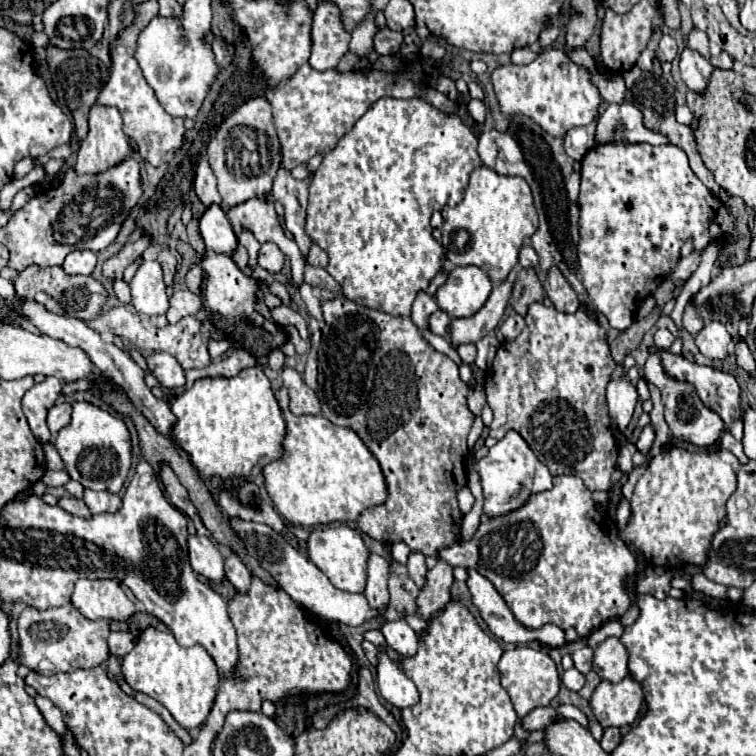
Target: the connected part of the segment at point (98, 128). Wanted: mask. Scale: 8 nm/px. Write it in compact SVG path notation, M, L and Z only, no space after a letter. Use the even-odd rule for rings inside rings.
M92 106L90 110L90 132L80 142L76 152L76 172L100 174L130 154L130 140L122 132L122 118L116 108Z

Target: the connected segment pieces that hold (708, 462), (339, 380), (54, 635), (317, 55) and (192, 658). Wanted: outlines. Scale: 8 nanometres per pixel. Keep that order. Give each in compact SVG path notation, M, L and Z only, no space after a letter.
M676 446L664 448L638 480L632 494L632 516L620 530L624 542L640 548L654 566L674 568L680 562L706 564L712 536L724 518L726 500L736 490L740 462L728 450L688 452Z
M336 296L334 300L330 300L328 304L322 304L322 310L324 310L324 322L328 324L330 332L326 338L322 338L322 344L320 344L320 350L318 350L318 390L316 390L316 396L322 404L322 414L336 426L344 426L344 428L350 428L354 430L360 440L368 446L368 450L374 454L374 458L378 460L380 468L382 468L382 474L384 474L384 480L386 480L386 490L388 490L388 498L384 504L378 504L378 506L372 506L372 508L366 508L360 518L358 518L358 526L362 532L366 532L368 536L372 536L374 540L378 542L388 542L388 544L394 544L394 542L406 542L410 546L410 550L420 550L424 552L424 556L436 556L436 552L440 548L446 548L448 544L454 544L458 542L460 538L460 524L462 524L462 512L458 510L458 500L456 500L456 494L458 490L466 484L466 438L468 438L468 432L472 428L472 422L474 422L474 416L472 412L468 410L466 406L466 396L468 396L468 384L460 380L460 374L458 374L458 364L452 362L446 354L442 352L436 352L420 334L420 330L416 328L416 324L410 320L410 318L394 318L386 312L380 312L380 310L372 310L372 308L366 308L366 306L360 306L344 296Z
M64 604L60 608L50 608L50 610L36 610L36 608L26 608L20 612L18 616L18 640L20 640L20 652L18 652L18 660L20 664L24 664L26 668L40 672L40 674L56 674L56 672L72 672L78 668L94 668L100 666L102 662L106 662L108 658L108 638L110 630L108 630L108 622L106 620L88 620L84 616L80 616L80 612L76 612L74 604Z
M318 4L312 20L312 54L308 64L314 70L332 70L348 52L350 34L340 24L340 12L334 4Z
M146 628L140 634L134 650L128 656L124 656L122 674L134 690L152 696L162 706L166 706L174 720L186 730L204 724L220 684L218 668L204 648L184 648L176 642L176 638L170 632L160 632L156 628Z

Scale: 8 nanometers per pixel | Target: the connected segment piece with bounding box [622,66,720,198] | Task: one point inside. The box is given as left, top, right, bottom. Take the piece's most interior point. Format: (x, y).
(648, 91)

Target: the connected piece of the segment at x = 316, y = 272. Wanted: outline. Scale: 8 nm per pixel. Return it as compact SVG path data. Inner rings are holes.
M306 264L306 272L304 272L304 282L308 282L310 286L318 286L318 288L326 288L334 294L342 294L340 284L324 270L324 268L308 268Z

